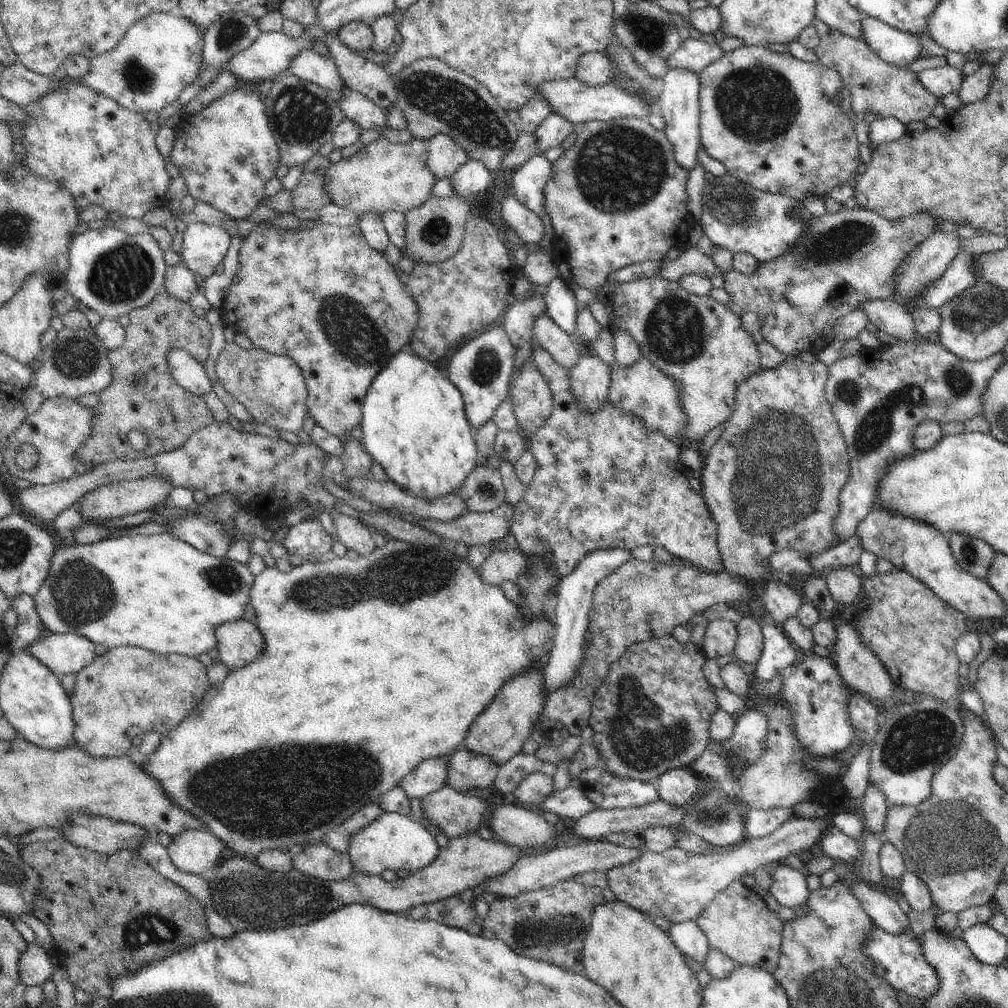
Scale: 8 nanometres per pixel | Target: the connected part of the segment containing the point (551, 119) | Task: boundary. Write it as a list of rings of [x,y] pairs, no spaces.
[[[550,114],[533,133],[538,142],[538,151],[543,153],[550,148],[560,146],[566,137],[578,129],[579,126],[575,126],[568,118],[562,118],[560,114]]]

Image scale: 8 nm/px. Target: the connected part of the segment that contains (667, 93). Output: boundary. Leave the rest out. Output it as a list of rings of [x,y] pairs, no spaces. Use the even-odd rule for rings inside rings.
[[[674,68],[661,78],[662,87],[658,113],[666,121],[666,137],[672,148],[678,166],[682,166],[688,173],[698,164],[697,154],[701,146],[700,137],[700,74],[694,74],[690,70]]]

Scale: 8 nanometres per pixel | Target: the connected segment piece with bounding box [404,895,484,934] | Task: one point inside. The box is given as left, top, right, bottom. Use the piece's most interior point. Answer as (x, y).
(452, 911)

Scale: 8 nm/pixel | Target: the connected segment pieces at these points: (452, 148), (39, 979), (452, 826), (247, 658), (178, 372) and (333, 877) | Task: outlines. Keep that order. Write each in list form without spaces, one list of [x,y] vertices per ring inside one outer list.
[[[438,134],[428,141],[428,166],[436,174],[438,181],[451,178],[469,161],[468,154],[450,134]]]
[[[35,943],[29,944],[18,960],[18,978],[27,986],[43,987],[46,980],[53,979],[52,953],[44,952],[44,948]]]
[[[446,785],[422,799],[424,818],[449,839],[479,834],[480,828],[486,825],[489,814],[486,810],[486,800],[466,796]]]
[[[248,620],[226,622],[216,628],[220,660],[230,671],[256,662],[264,654],[264,634]]]
[[[186,350],[168,352],[168,368],[181,388],[195,396],[212,392],[212,381],[202,363],[198,363]]]
[[[323,842],[309,843],[304,846],[304,850],[294,856],[293,869],[300,872],[302,875],[307,875],[316,879],[324,881],[338,881],[348,878],[352,872],[354,872],[354,866],[352,866],[352,860],[347,853],[342,854],[336,852],[336,850],[330,848],[328,844]]]

